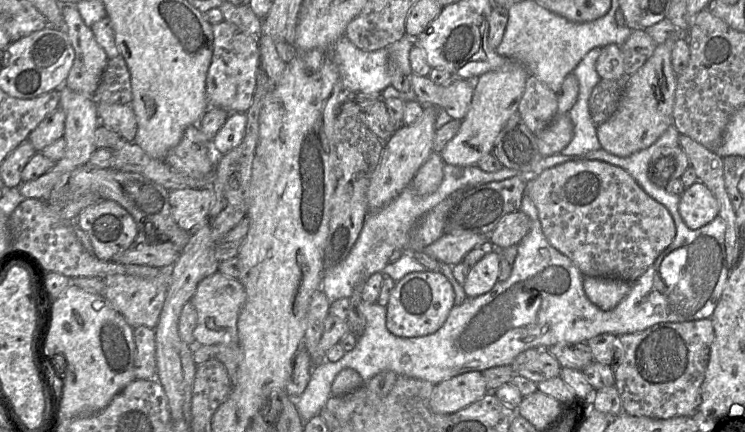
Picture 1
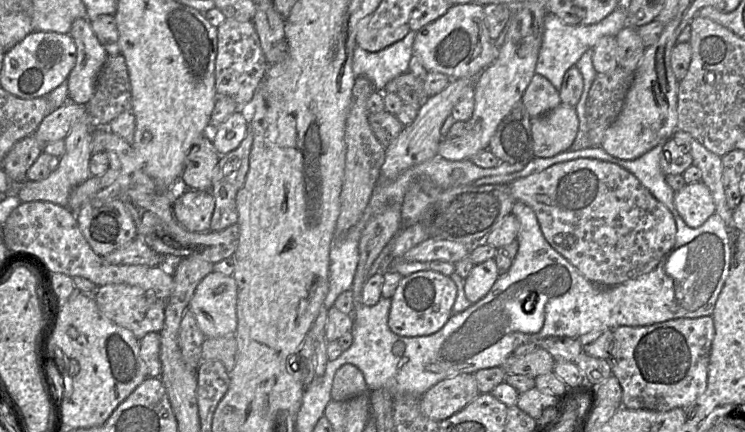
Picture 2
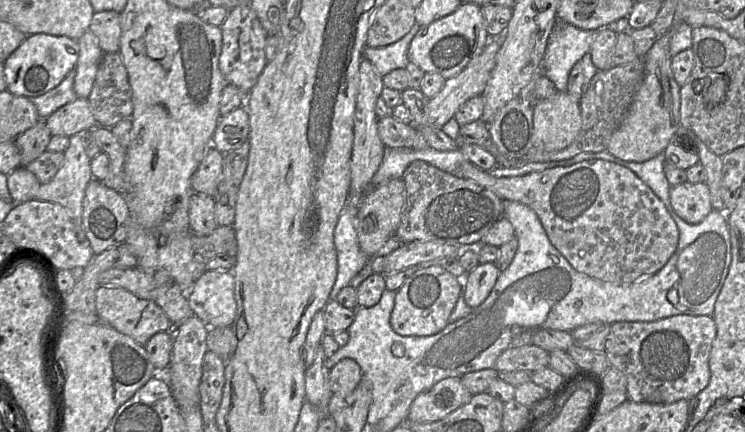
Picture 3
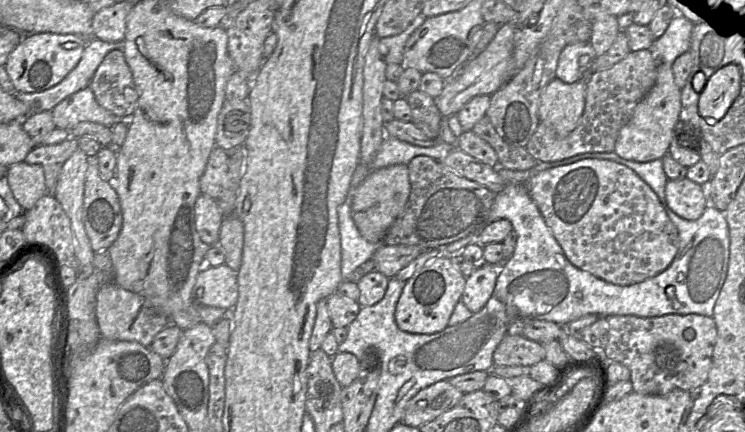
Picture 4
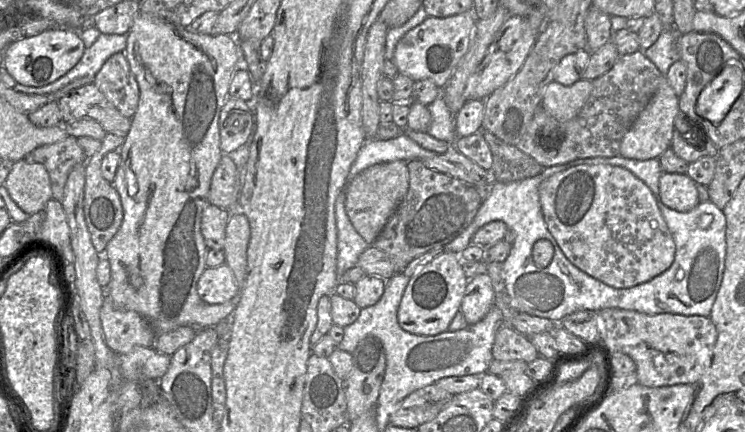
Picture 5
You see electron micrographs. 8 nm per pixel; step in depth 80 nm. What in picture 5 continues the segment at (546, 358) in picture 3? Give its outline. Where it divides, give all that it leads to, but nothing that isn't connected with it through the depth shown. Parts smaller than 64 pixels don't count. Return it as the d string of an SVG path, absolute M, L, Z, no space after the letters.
M502 325L496 332L492 355L493 359L498 361L520 360L526 363L531 363L540 357L528 337L509 325Z

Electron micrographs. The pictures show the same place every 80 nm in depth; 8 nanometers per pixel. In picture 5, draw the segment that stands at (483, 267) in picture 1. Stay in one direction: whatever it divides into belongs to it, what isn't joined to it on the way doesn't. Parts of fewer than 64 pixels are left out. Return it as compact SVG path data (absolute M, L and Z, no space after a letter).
M486 272L477 274L468 281L460 306L467 324L482 320L493 305L494 291L489 275Z

